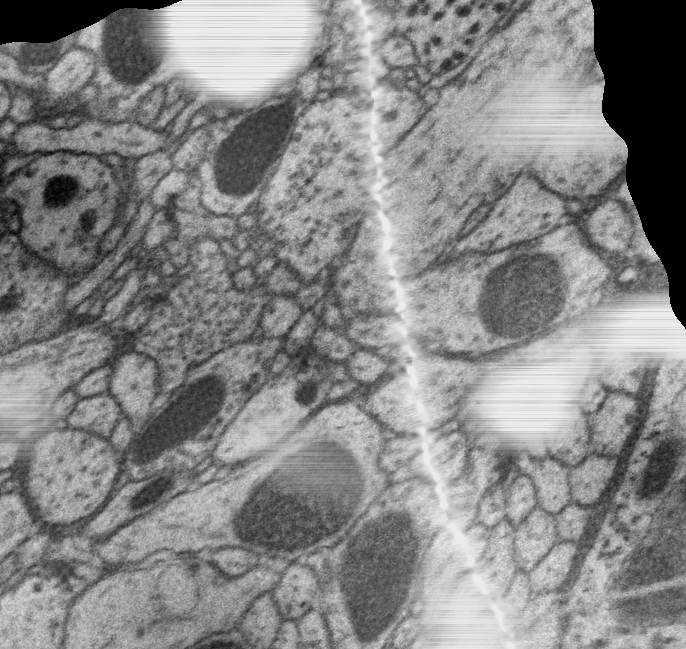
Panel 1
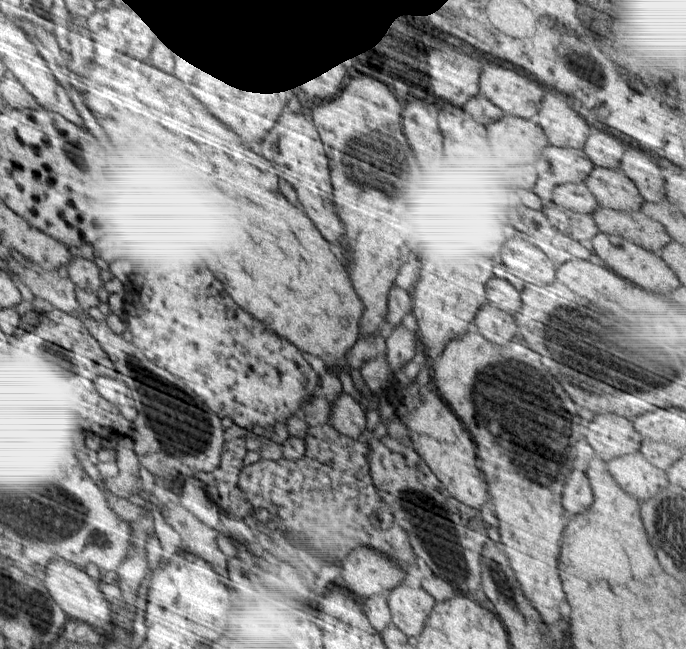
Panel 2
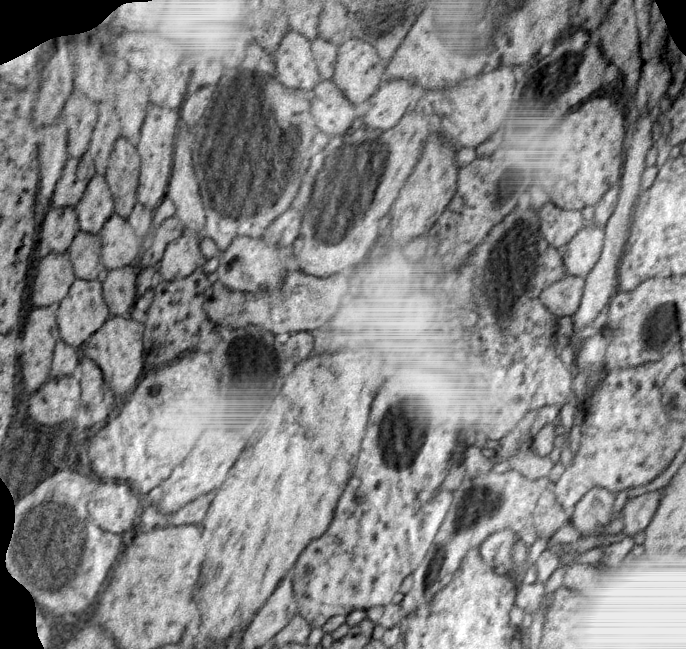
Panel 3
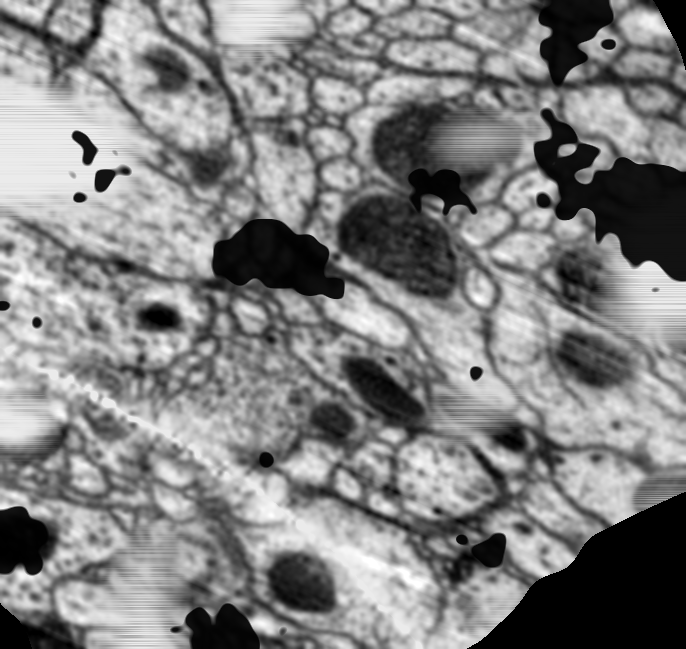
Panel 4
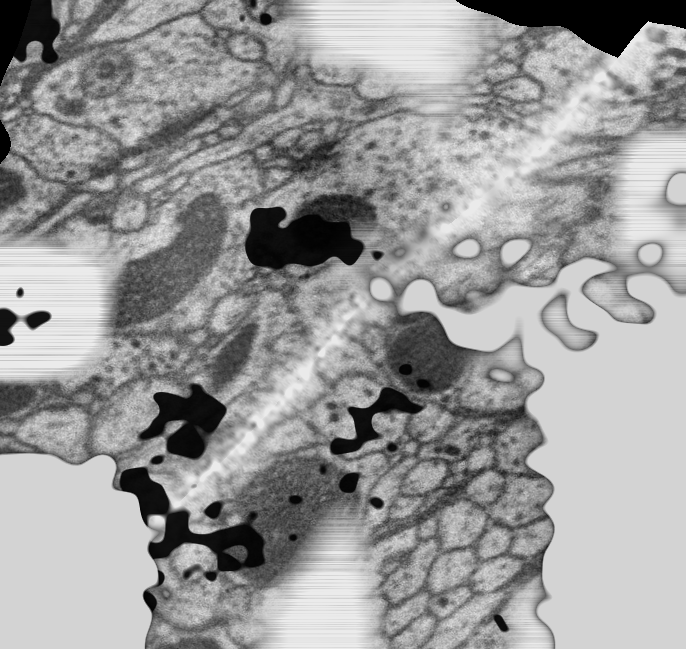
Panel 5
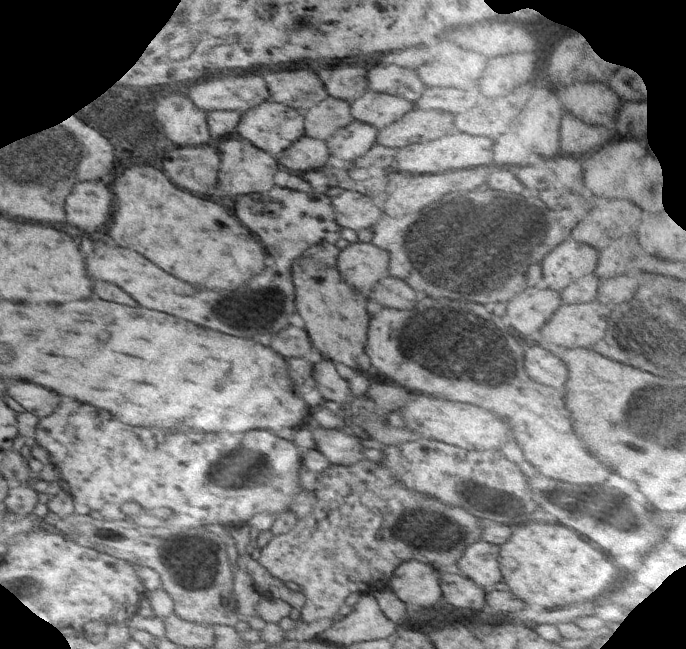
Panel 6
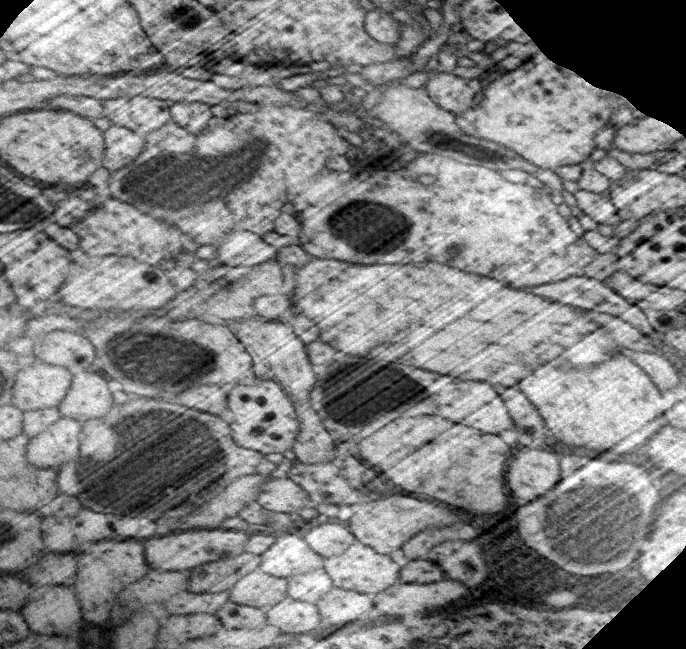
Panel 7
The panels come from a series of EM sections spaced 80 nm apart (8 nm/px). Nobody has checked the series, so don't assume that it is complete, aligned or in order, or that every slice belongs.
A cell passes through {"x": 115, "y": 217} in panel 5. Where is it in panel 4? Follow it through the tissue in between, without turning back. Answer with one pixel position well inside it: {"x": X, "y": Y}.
{"x": 310, "y": 466}

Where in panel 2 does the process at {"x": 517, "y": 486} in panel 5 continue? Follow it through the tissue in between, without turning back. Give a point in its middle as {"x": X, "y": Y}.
{"x": 515, "y": 141}

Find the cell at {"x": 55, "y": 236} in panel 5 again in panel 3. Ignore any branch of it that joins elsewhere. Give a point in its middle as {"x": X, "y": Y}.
{"x": 583, "y": 249}

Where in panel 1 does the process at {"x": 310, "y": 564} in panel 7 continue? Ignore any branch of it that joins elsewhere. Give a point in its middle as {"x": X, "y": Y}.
{"x": 521, "y": 499}

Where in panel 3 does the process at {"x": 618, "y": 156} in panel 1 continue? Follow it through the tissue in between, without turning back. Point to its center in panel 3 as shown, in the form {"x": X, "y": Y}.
{"x": 144, "y": 607}

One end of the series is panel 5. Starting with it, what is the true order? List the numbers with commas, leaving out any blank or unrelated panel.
5, 7, 3, 6, 4, 2, 1

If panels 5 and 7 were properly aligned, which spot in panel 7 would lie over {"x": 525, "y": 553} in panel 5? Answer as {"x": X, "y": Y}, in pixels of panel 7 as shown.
{"x": 336, "y": 611}

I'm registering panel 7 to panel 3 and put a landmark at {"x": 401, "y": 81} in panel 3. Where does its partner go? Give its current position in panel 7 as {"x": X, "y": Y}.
{"x": 42, "y": 341}

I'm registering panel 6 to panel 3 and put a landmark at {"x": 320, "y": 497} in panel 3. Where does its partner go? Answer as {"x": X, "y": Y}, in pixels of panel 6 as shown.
{"x": 157, "y": 409}

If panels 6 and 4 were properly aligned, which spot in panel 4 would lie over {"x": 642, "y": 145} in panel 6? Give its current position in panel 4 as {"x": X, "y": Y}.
{"x": 628, "y": 91}

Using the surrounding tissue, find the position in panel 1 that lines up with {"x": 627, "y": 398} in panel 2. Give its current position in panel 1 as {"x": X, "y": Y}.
{"x": 335, "y": 602}

